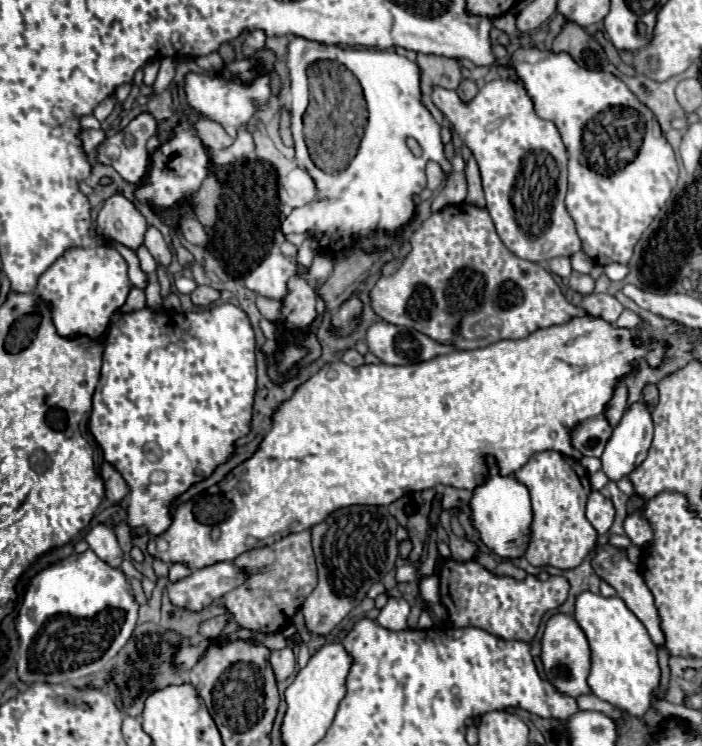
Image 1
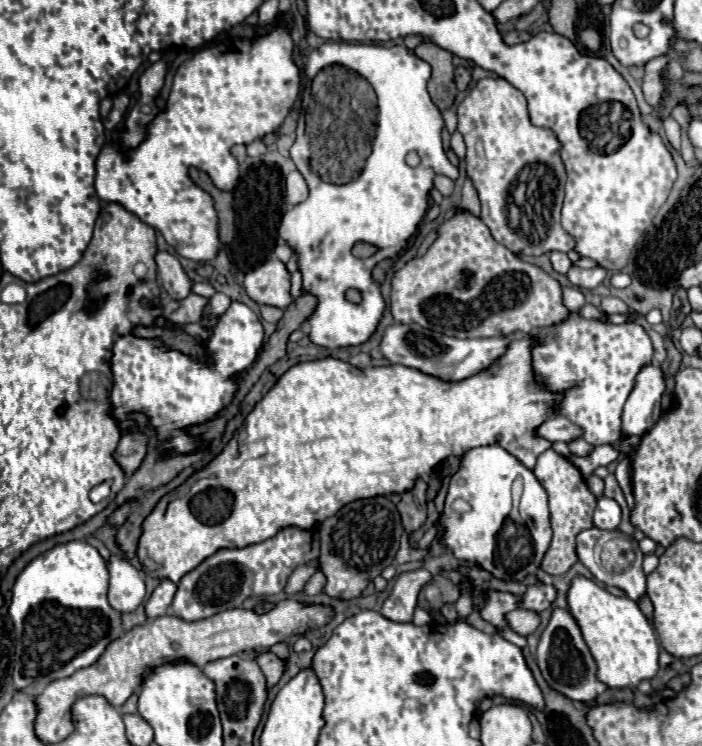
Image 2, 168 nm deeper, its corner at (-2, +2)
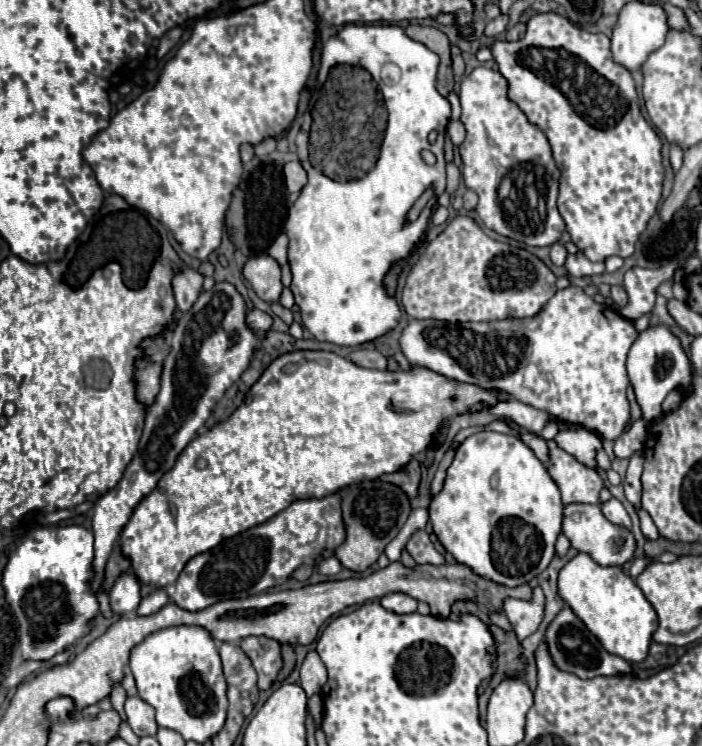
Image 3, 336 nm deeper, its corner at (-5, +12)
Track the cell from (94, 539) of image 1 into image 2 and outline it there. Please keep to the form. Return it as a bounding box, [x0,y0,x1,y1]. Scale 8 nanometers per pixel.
[108,556,146,614]

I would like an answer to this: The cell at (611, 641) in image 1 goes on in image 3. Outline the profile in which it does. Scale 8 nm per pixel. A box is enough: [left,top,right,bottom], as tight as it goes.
[559,552,657,662]

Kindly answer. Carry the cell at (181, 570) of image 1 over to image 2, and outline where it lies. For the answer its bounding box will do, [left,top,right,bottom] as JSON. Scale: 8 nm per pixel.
[144,580,176,618]

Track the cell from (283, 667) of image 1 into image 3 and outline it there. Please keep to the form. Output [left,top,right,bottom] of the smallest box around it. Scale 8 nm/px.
[241,636,281,690]

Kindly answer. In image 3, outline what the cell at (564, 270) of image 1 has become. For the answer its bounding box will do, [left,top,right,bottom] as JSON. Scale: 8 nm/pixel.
[551,242,567,266]

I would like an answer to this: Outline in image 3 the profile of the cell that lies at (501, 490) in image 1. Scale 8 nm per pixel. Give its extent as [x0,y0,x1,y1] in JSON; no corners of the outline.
[429,432,561,586]

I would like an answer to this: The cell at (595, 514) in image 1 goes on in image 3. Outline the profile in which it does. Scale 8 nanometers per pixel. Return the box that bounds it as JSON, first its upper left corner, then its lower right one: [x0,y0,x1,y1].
[601,498,631,528]

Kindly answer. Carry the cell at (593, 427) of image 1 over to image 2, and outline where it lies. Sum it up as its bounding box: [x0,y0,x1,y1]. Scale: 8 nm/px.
[536,414,582,442]

